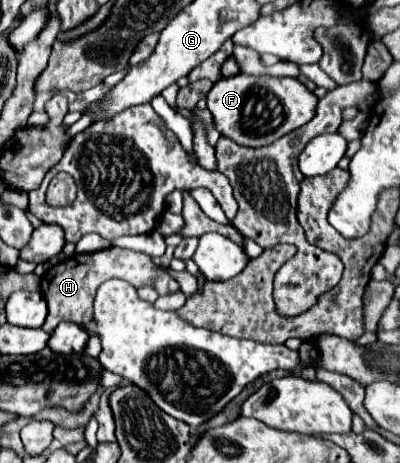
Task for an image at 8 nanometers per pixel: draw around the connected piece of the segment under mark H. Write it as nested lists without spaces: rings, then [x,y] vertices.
[[[106,248],[98,250],[92,254],[74,254],[66,258],[66,262],[52,266],[44,276],[42,276],[42,296],[48,302],[48,316],[44,322],[44,330],[50,334],[56,330],[60,322],[78,322],[80,326],[90,324],[94,320],[94,296],[96,290],[102,282],[110,278],[122,278],[130,282],[134,288],[142,286],[152,286],[160,296],[172,294],[178,290],[178,282],[168,276],[154,260],[144,254],[144,252],[134,252],[126,248]]]

